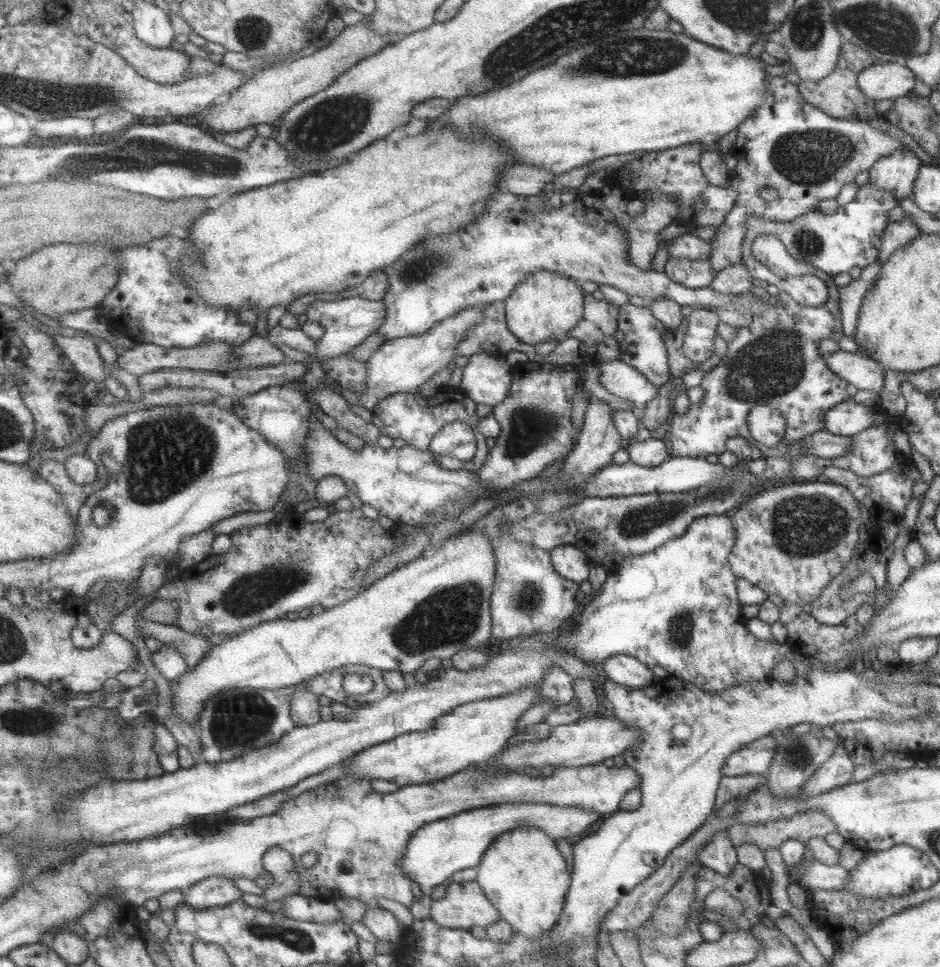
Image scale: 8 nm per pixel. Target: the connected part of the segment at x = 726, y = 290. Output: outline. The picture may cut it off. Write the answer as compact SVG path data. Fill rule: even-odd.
M738 262L718 271L710 287L719 294L744 295L750 292L752 279L746 264Z

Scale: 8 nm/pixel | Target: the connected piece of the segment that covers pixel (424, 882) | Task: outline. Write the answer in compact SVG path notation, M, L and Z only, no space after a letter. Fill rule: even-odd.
M494 804L476 808L420 828L411 841L402 867L408 877L418 881L426 894L431 895L434 888L438 888L438 884L444 884L448 878L452 879L456 872L480 866L488 850L506 832L523 827L537 827L546 830L556 841L558 839L572 841L573 837L579 837L581 832L600 817L598 812L552 804Z

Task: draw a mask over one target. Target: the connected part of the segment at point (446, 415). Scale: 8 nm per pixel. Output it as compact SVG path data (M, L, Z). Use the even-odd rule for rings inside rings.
M447 386L442 389L440 389L439 393L435 396L423 396L421 393L408 393L408 392L399 392L398 394L388 396L387 399L382 400L380 404L376 407L376 410L374 411L374 416L376 418L376 423L381 428L383 435L386 437L391 437L393 440L396 440L398 438L402 438L403 440L406 440L408 442L408 445L411 445L412 447L420 448L420 450L424 450L424 452L432 451L433 441L435 440L435 437L439 435L440 432L443 431L443 428L448 426L449 424L452 424L456 421L464 421L468 424L471 424L473 428L476 429L478 432L478 429L480 427L480 421L481 418L478 416L478 403L473 398L470 398L470 396L466 396L464 394L465 390L462 389L462 386L456 387L456 386Z

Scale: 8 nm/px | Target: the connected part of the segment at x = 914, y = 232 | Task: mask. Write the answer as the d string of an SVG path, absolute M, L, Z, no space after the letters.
M908 214L900 221L888 223L881 236L878 259L882 262L882 265L894 254L894 251L916 239L921 233L916 222Z

